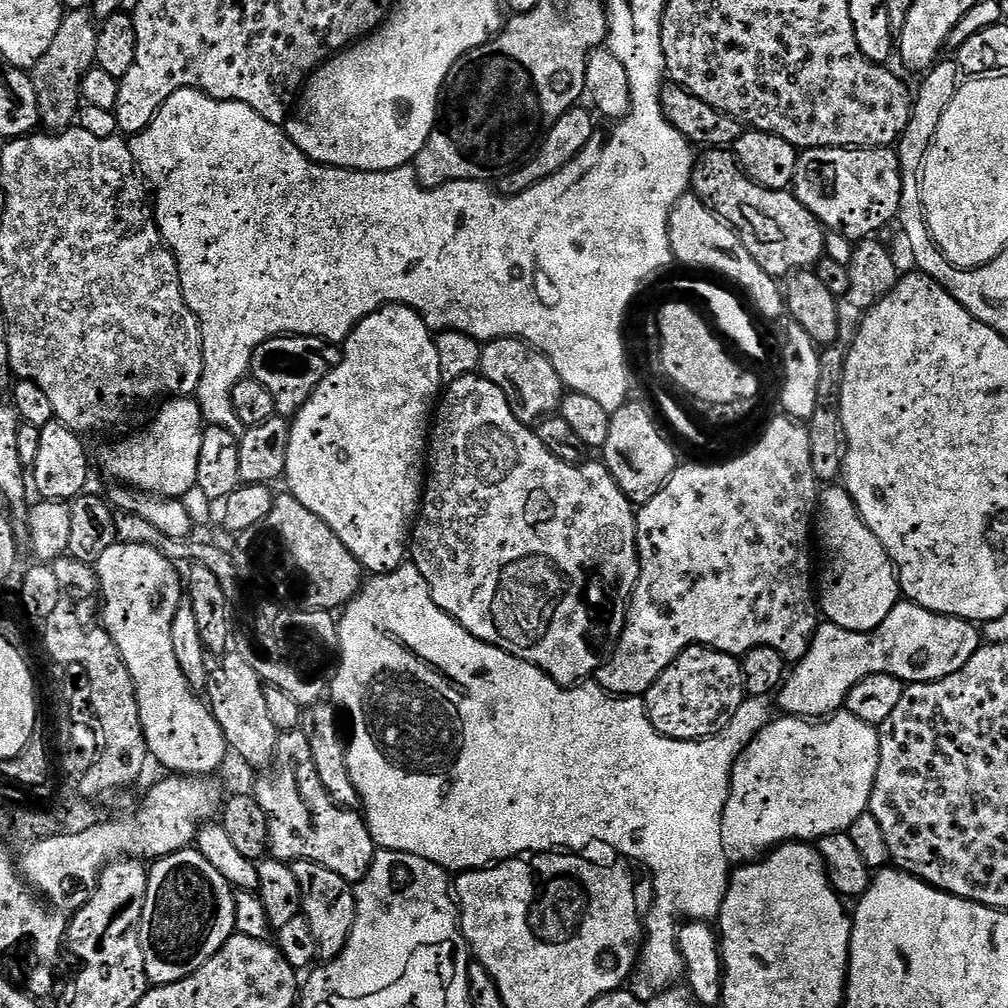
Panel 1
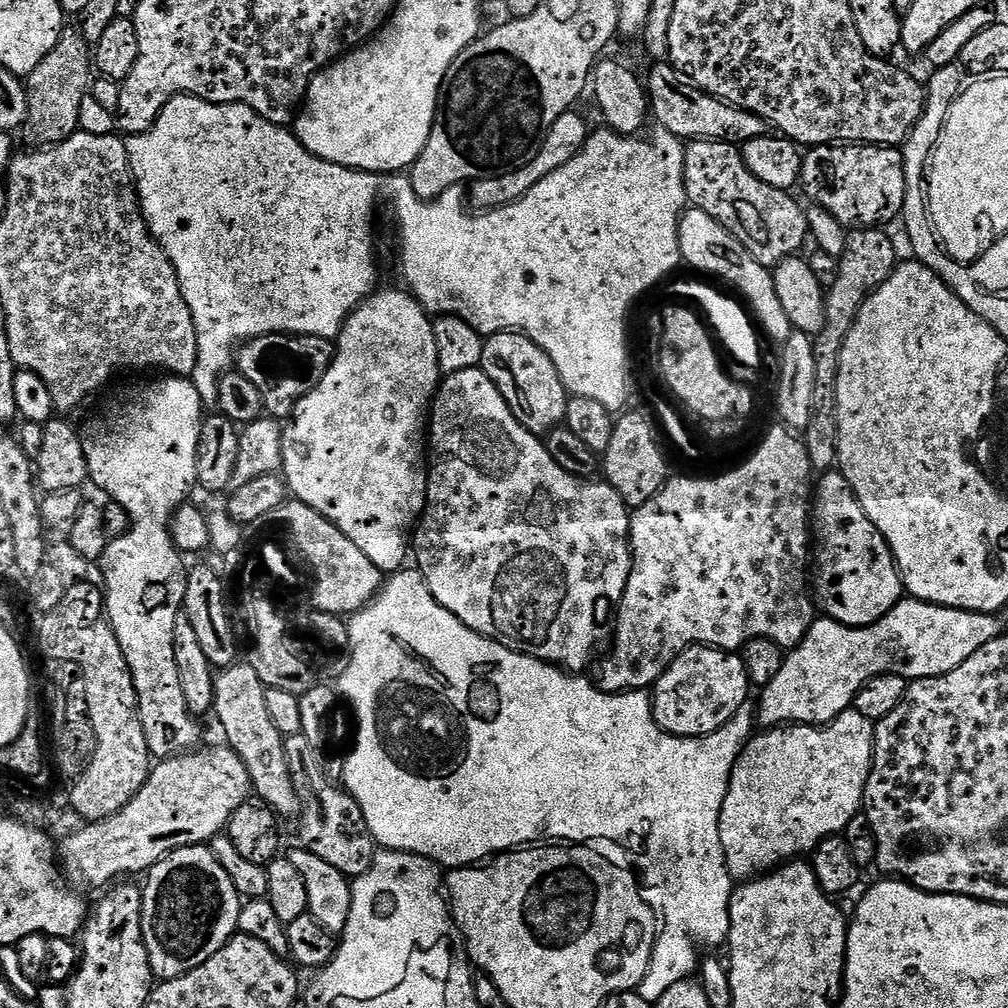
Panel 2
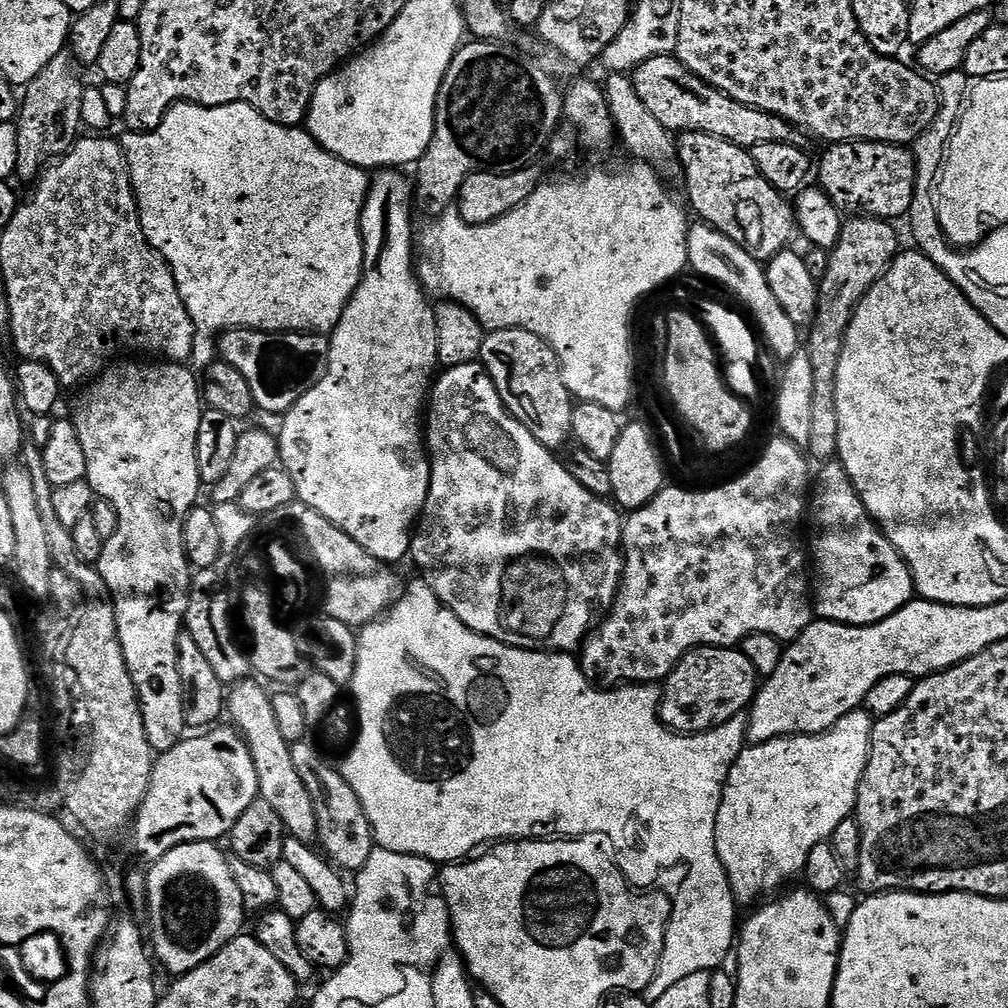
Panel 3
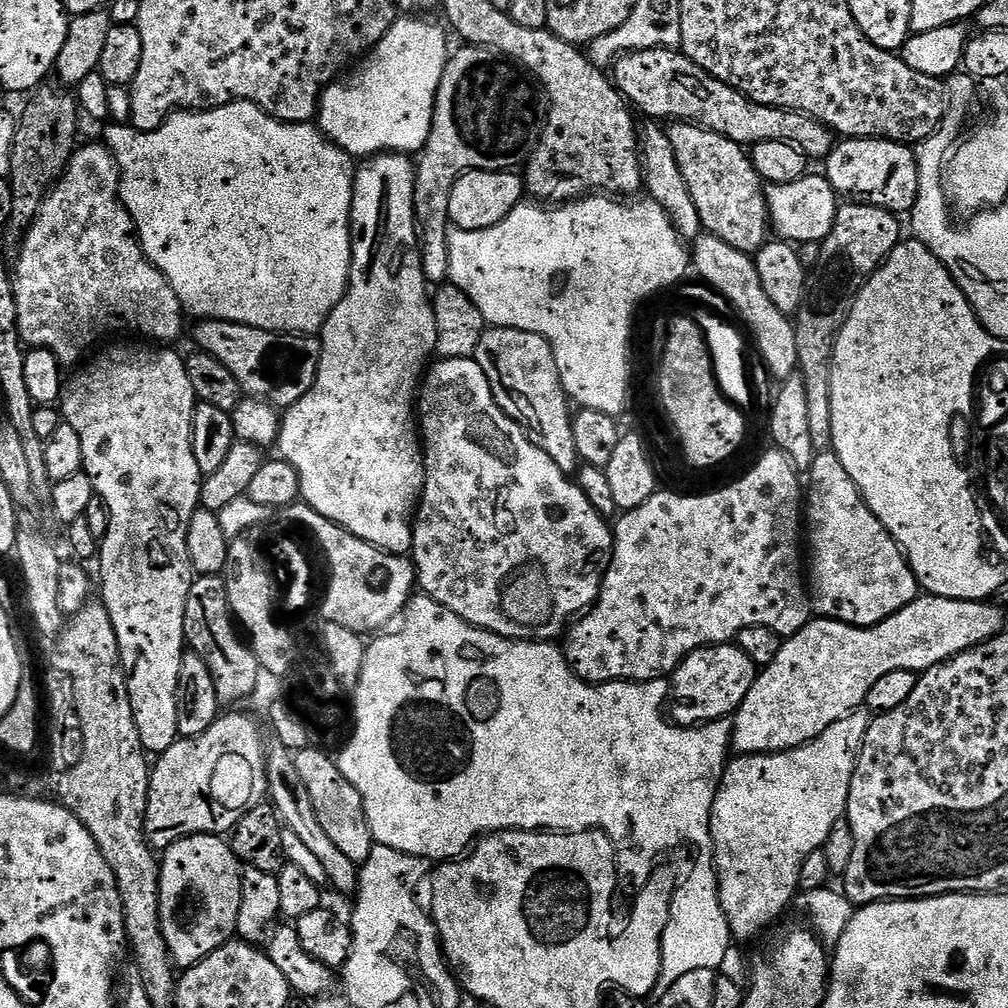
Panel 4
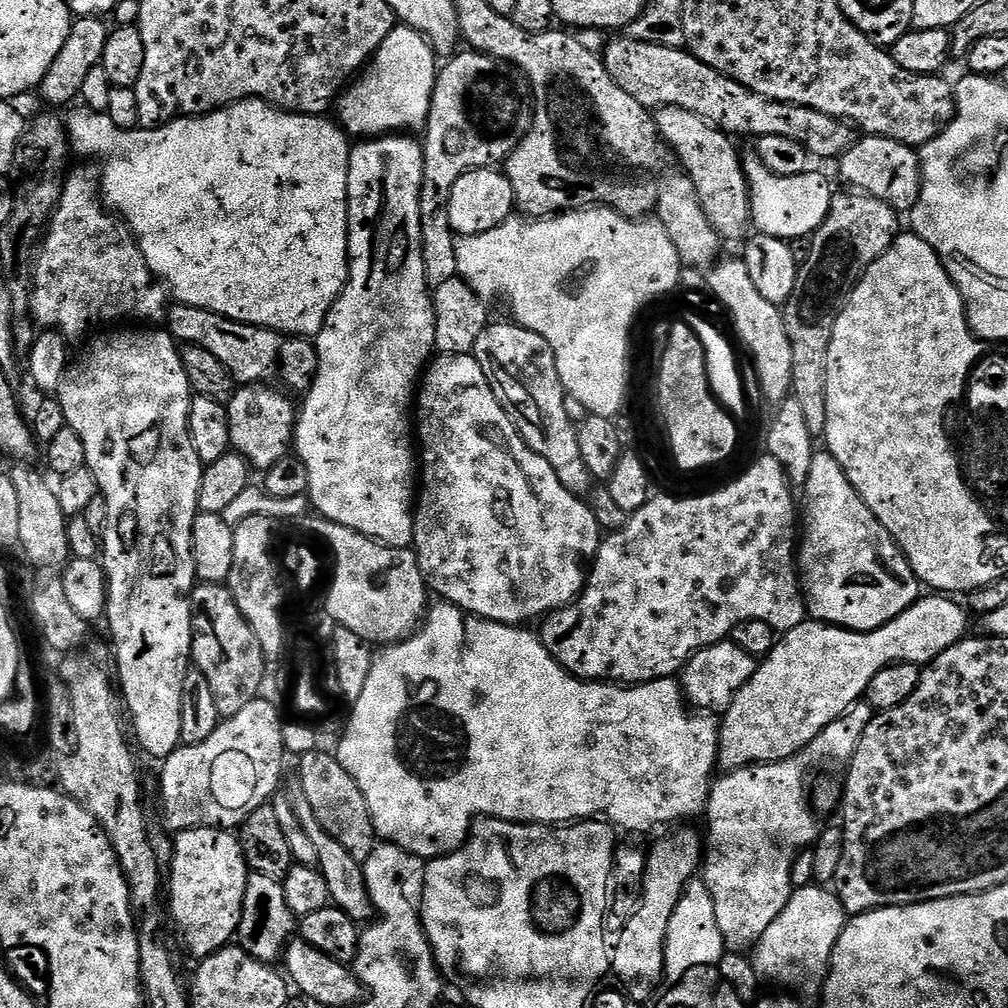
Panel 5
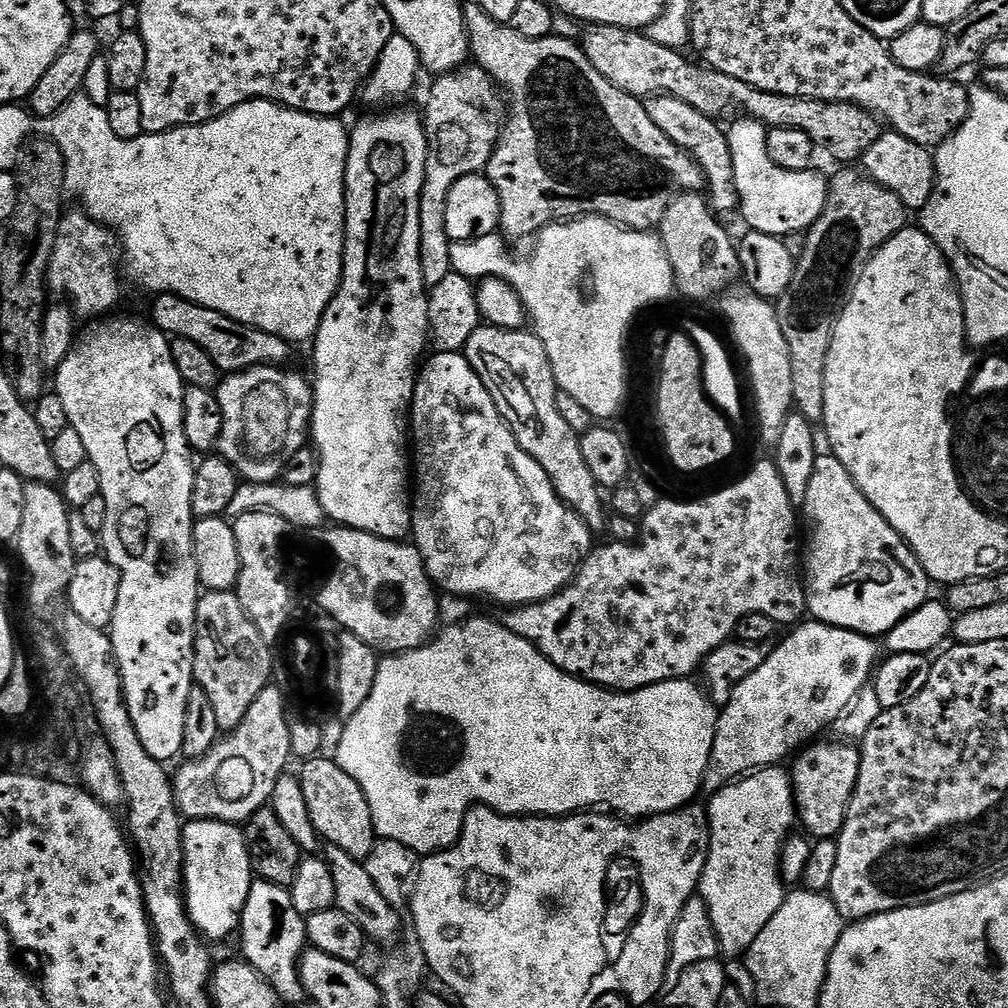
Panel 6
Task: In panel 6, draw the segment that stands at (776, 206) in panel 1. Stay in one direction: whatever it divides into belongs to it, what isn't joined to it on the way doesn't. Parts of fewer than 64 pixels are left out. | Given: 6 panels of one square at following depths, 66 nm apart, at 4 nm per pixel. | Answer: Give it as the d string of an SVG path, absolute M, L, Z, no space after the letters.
M658 96L649 99L646 104L650 114L650 122L670 138L682 150L686 150L692 156L694 162L704 172L704 182L707 188L706 199L713 212L735 213L740 207L738 190L732 180L734 178L734 166L730 158L730 146L728 145L728 133L723 127L719 128L717 121L711 116L702 114L690 106L690 102L682 102L682 98L673 96Z

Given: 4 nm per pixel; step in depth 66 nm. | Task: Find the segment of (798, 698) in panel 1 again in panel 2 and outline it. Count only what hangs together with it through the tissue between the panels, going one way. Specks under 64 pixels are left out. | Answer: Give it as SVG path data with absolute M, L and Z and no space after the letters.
M901 599L881 620L869 624L867 628L851 628L848 624L839 624L837 620L827 618L813 619L806 638L785 655L782 670L774 682L763 685L758 703L758 720L765 729L794 724L823 726L834 718L849 711L855 705L858 690L866 686L868 680L876 676L894 674L906 681L925 680L950 670L958 670L970 654L978 654L986 642L1005 635L1006 628L1001 617L987 612L967 612L961 608L947 608L937 604L928 604L925 600Z

